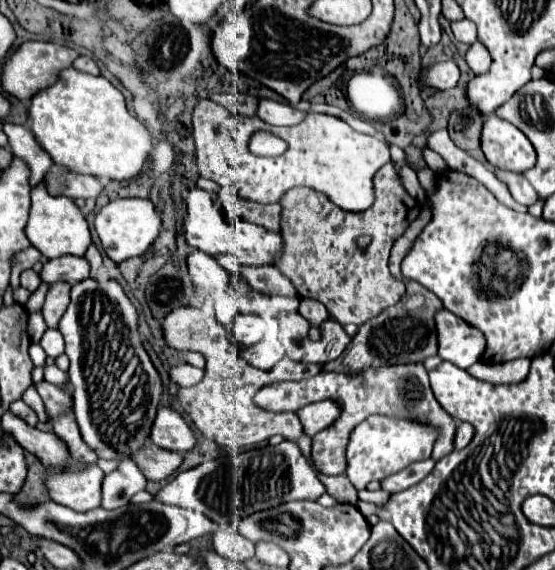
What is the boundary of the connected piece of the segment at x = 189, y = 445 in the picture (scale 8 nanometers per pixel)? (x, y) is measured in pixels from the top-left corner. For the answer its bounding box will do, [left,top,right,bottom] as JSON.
[150,407,196,453]

